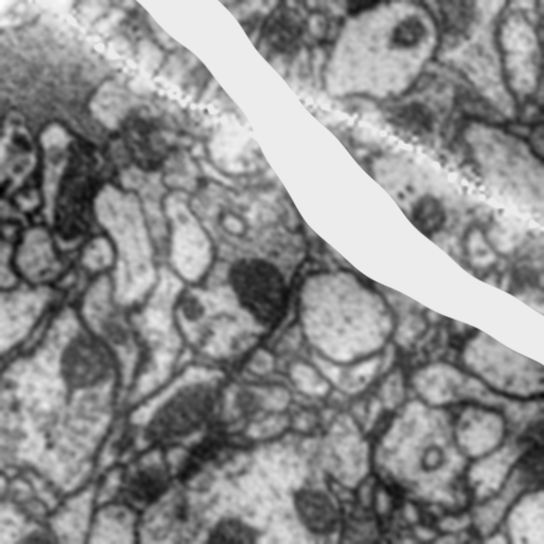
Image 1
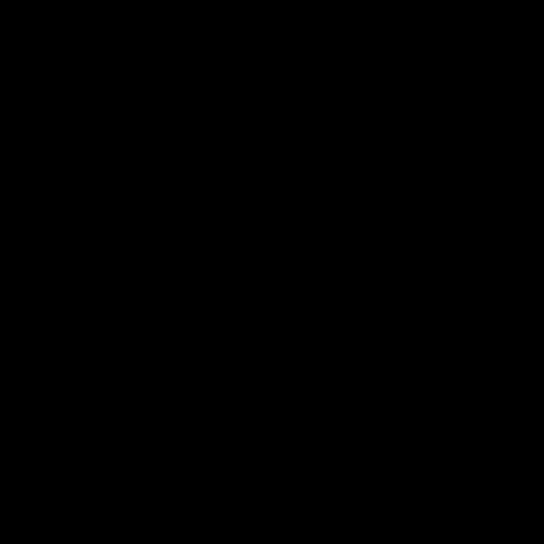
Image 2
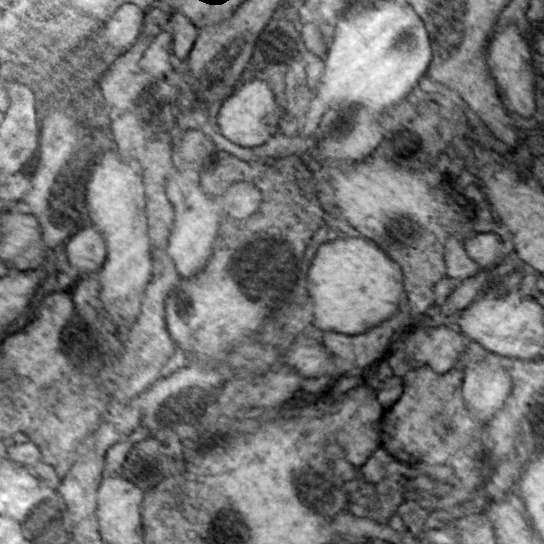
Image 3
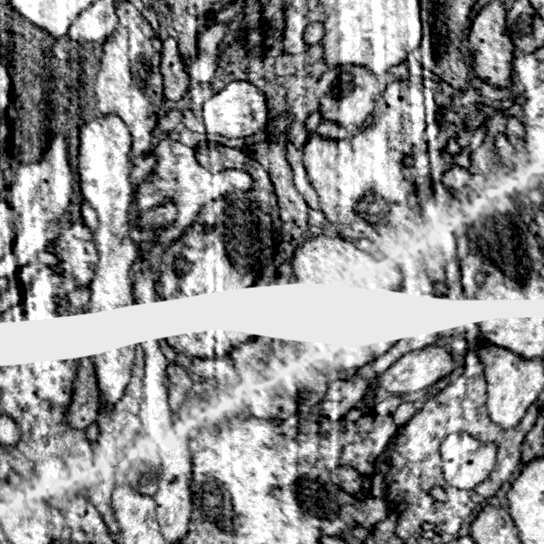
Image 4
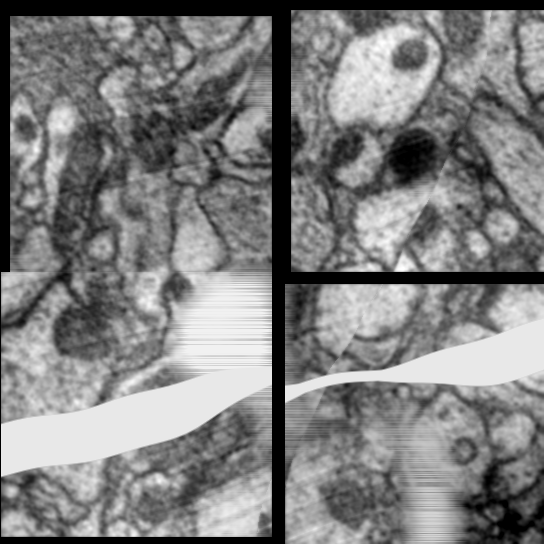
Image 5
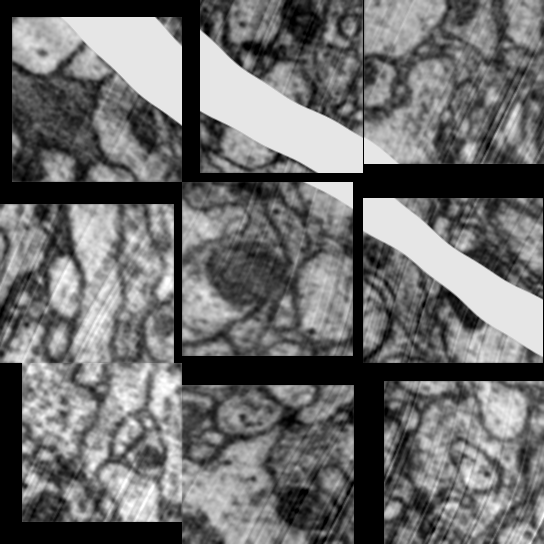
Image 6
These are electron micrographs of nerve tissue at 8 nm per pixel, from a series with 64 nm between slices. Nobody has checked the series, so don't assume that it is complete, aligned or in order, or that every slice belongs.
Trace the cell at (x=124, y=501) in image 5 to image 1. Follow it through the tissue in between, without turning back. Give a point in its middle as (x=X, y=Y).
(x=111, y=486)

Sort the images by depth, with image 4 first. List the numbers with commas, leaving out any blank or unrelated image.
4, 6, 3, 1, 5

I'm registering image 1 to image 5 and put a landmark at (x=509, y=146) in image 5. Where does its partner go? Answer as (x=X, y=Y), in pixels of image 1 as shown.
(x=498, y=150)

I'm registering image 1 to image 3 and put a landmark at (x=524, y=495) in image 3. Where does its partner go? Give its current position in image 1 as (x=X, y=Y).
(x=505, y=528)

